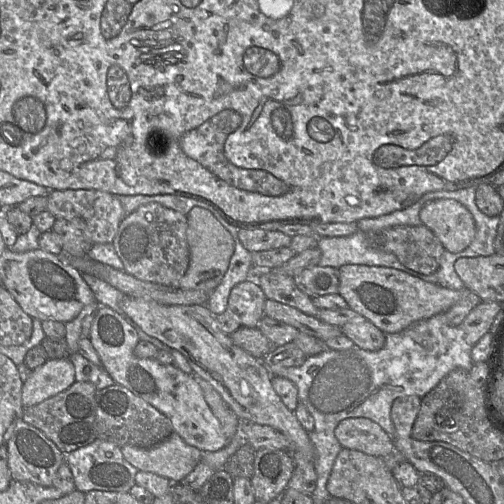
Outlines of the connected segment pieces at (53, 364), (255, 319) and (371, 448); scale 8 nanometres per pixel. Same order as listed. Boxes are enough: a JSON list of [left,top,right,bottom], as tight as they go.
[[22,358,75,407],[227,278,266,327],[335,417,393,457]]

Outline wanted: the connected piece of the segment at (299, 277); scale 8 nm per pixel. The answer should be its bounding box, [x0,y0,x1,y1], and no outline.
[293,265,339,298]

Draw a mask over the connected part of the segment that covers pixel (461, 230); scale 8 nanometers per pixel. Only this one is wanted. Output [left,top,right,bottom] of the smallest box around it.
[420,199,476,253]

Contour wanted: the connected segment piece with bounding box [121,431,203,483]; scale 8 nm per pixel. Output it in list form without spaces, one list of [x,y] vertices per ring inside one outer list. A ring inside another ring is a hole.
[[[176,432],[163,442],[141,448],[132,445],[121,447],[124,459],[138,471],[145,471],[179,483],[200,462],[203,452],[187,444]]]

